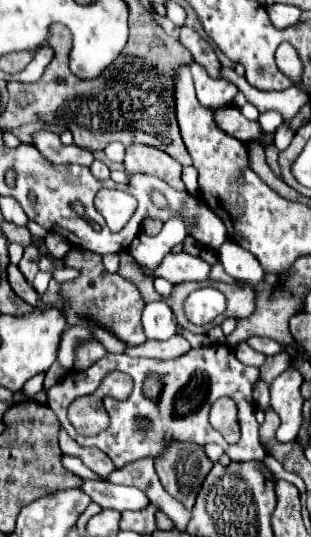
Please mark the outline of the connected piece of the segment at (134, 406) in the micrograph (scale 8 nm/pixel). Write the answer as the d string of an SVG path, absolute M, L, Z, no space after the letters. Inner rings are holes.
M209 345L201 349L189 349L185 355L179 359L169 359L169 361L159 361L159 359L137 359L129 355L105 355L99 359L95 365L91 365L87 371L71 371L67 373L65 379L55 383L53 387L45 389L47 395L47 405L57 413L59 421L63 421L63 429L71 439L75 439L83 447L99 447L105 451L115 467L123 467L135 459L141 457L157 457L169 441L193 441L197 445L207 445L207 443L217 443L229 453L231 461L263 461L265 459L265 449L259 441L259 423L255 421L255 401L253 401L253 385L259 379L259 369L257 367L247 367L237 361L235 351L229 349L227 345ZM107 369L119 369L121 373L129 375L135 383L131 395L123 401L105 397L105 409L111 417L111 427L95 437L81 437L75 433L73 425L67 419L67 407L73 399L81 395L91 395L107 375ZM147 373L159 373L163 377L163 391L159 397L159 403L145 401L143 397L143 379ZM219 397L231 397L237 407L239 407L239 425L241 425L241 439L235 445L229 445L221 433L217 433L209 425L209 407L213 401ZM133 417L145 417L151 421L149 429L133 429Z

